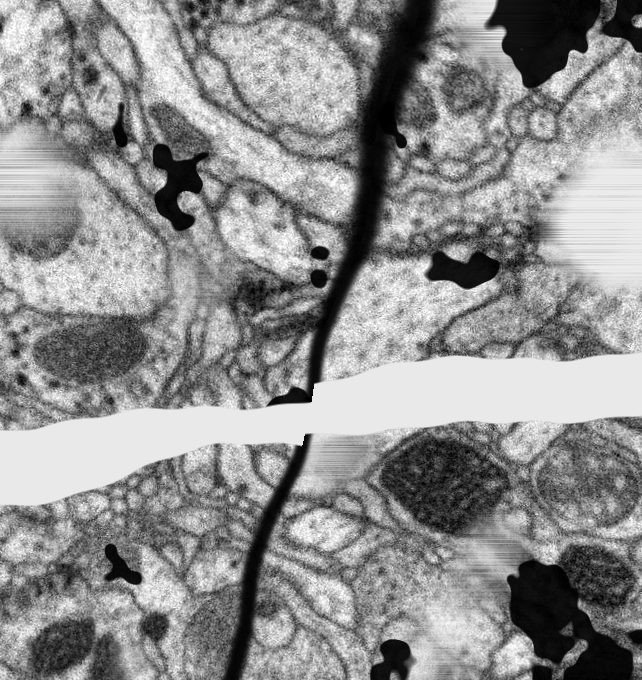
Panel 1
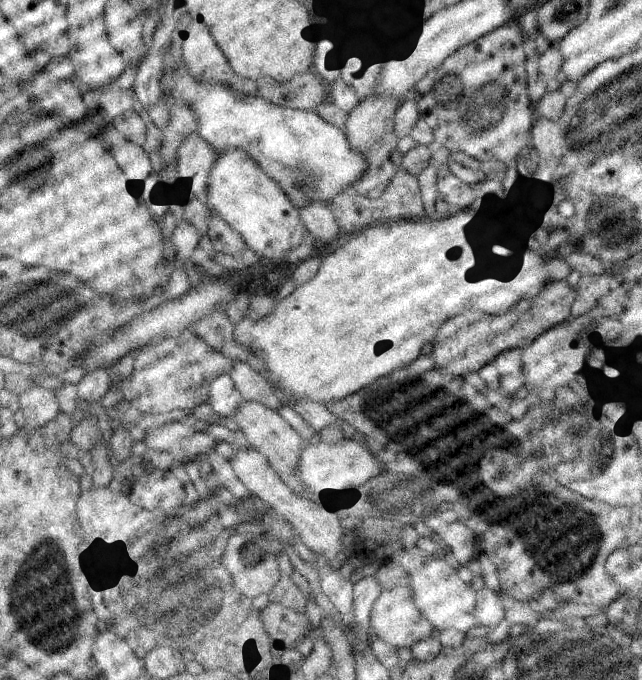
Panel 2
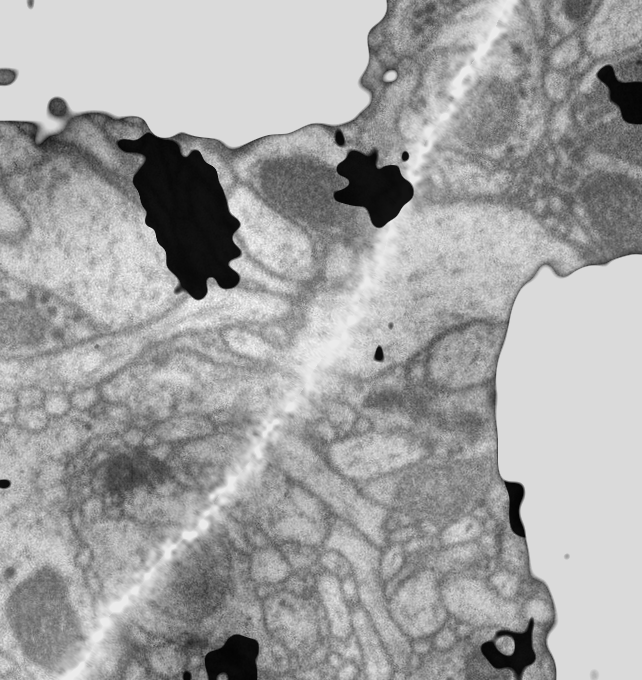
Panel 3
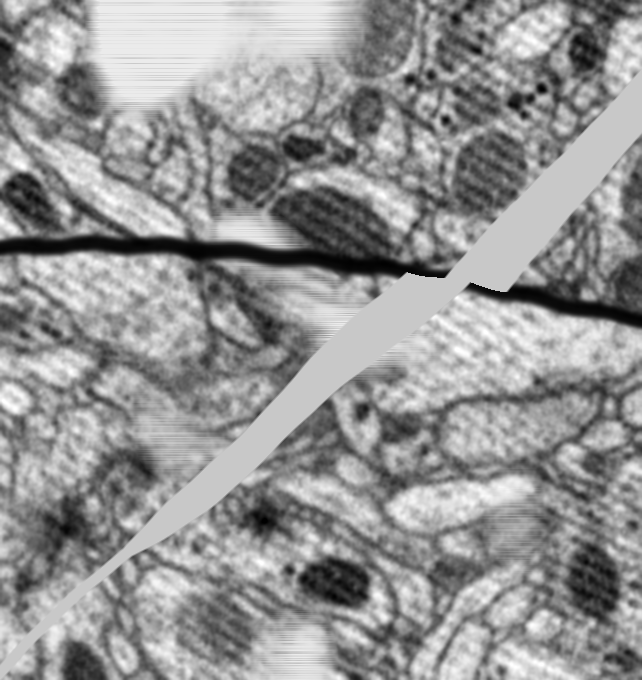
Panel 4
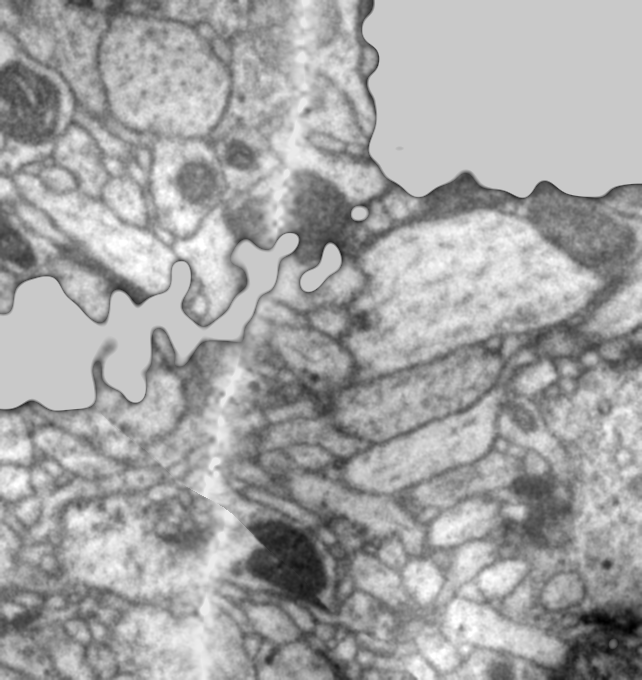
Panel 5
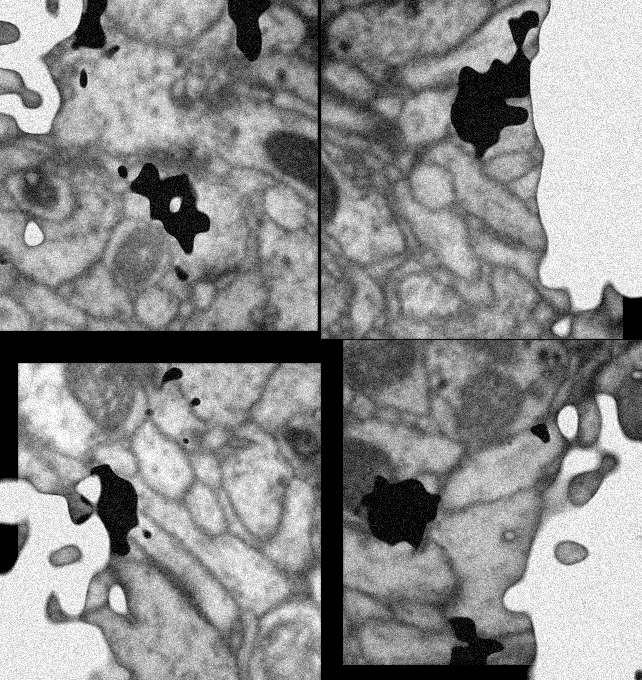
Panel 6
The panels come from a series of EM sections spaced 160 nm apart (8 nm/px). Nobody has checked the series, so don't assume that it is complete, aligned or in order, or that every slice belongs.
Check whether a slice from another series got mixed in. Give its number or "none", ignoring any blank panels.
none

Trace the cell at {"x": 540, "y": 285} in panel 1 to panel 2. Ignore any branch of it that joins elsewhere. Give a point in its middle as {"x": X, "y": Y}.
{"x": 469, "y": 342}

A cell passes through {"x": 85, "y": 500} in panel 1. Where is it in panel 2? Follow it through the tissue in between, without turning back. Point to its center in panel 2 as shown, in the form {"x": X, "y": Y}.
{"x": 41, "y": 406}

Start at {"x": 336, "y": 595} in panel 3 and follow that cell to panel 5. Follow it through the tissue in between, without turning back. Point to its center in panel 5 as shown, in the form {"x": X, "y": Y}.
{"x": 303, "y": 619}

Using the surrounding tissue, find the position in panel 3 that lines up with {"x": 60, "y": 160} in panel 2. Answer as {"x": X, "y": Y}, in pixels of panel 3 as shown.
{"x": 54, "y": 169}

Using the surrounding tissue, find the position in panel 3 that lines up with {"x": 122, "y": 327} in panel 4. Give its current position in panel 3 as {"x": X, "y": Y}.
{"x": 119, "y": 335}

